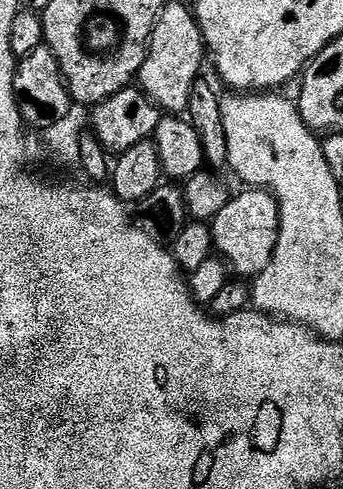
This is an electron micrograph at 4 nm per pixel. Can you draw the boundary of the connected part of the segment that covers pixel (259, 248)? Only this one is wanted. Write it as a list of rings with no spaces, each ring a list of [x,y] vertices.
[[[257,188],[243,191],[243,194],[235,193],[230,202],[220,208],[220,212],[212,219],[212,229],[215,251],[225,259],[235,275],[243,274],[250,280],[264,272],[272,260],[280,232],[280,212],[278,201],[270,191]]]

